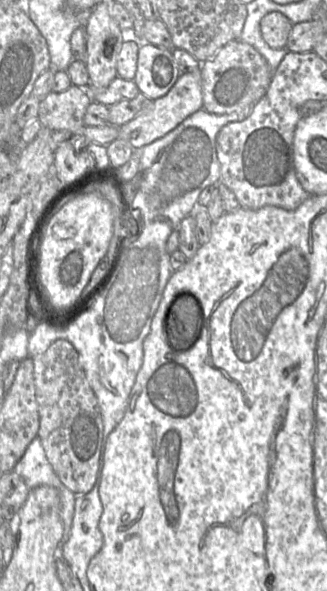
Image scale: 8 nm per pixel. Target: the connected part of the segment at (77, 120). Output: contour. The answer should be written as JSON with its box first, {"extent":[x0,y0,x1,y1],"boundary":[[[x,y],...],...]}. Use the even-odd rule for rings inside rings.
{"extent":[38,85,92,130],"boundary":[[[71,85],[65,91],[50,92],[39,104],[38,120],[51,130],[78,129],[92,102],[89,87]]]}

